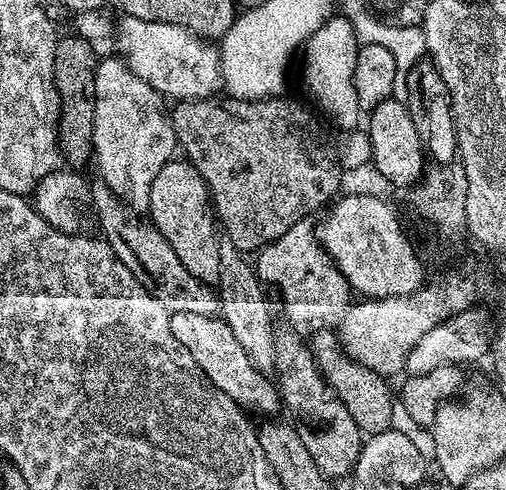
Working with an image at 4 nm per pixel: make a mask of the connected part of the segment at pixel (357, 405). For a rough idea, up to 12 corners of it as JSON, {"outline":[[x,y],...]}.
{"outline":[[338,333],[309,338],[323,379],[364,435],[392,429],[388,379],[343,350]]}

